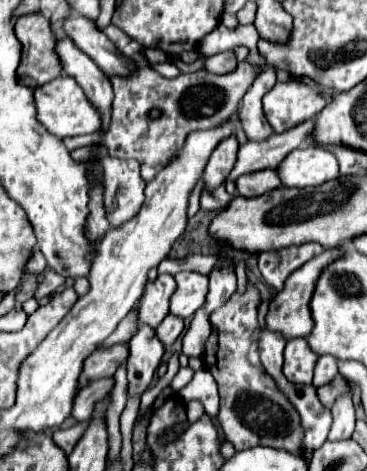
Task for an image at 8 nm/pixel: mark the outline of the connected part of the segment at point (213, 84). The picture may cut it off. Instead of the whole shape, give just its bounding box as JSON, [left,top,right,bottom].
[104,24,254,182]

